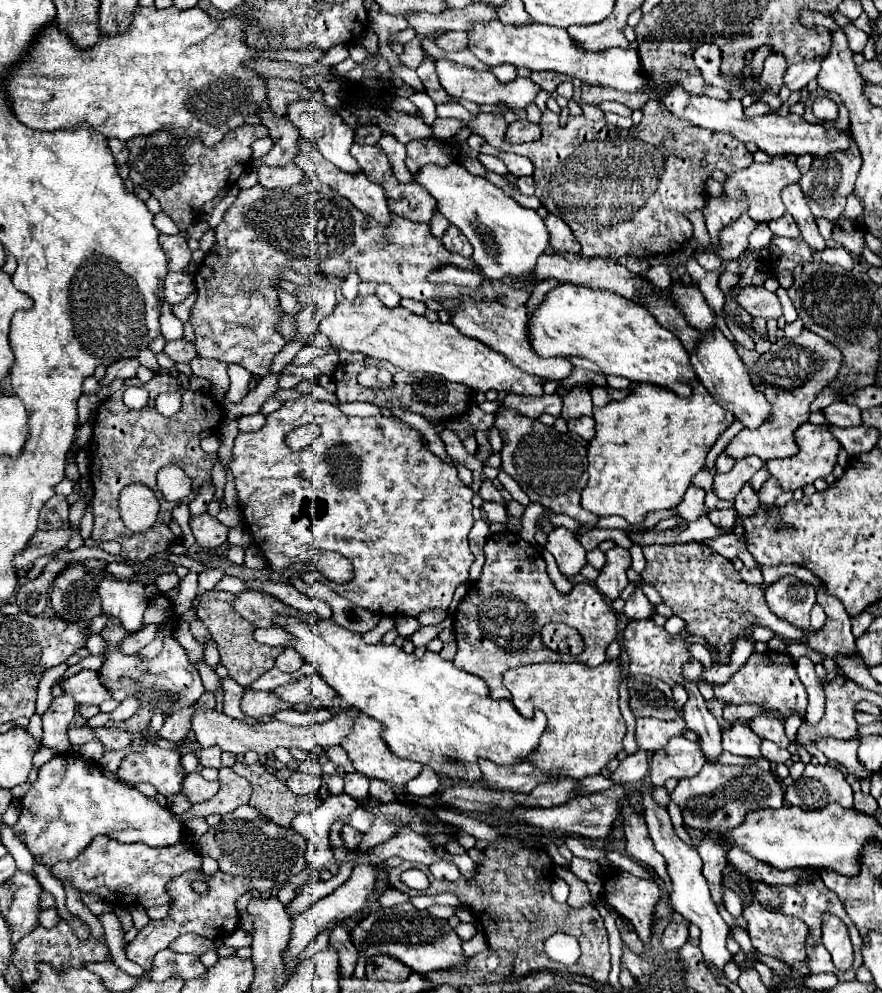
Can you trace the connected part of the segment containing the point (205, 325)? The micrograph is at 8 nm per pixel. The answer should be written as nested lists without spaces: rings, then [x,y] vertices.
[[[308,182],[308,184],[296,184],[292,188],[262,188],[260,184],[248,188],[248,190],[240,190],[240,194],[236,196],[234,204],[224,212],[224,220],[218,224],[218,230],[216,232],[216,240],[214,240],[214,246],[210,248],[210,252],[204,256],[202,264],[198,266],[198,272],[194,274],[194,284],[196,284],[196,292],[198,292],[198,300],[192,308],[192,318],[190,318],[190,324],[194,326],[194,332],[196,332],[196,350],[198,350],[198,356],[202,358],[214,358],[214,360],[222,360],[226,364],[238,364],[238,366],[244,366],[250,374],[254,376],[268,376],[268,368],[274,360],[274,356],[284,348],[286,340],[284,336],[278,332],[278,322],[282,318],[282,308],[280,308],[280,302],[278,302],[278,282],[282,280],[282,270],[284,268],[290,268],[298,274],[304,274],[304,276],[310,276],[314,272],[324,272],[324,274],[350,274],[350,272],[356,272],[360,276],[362,282],[376,282],[376,284],[390,284],[402,298],[414,298],[414,300],[440,300],[440,296],[444,296],[444,292],[440,292],[440,288],[432,288],[432,284],[428,284],[428,272],[434,272],[440,262],[446,264],[446,262],[454,262],[458,264],[458,268],[464,268],[464,270],[470,270],[470,272],[476,272],[472,268],[472,258],[462,258],[460,254],[450,254],[442,242],[438,238],[434,238],[430,234],[430,226],[428,224],[412,224],[410,220],[400,220],[400,216],[392,216],[390,224],[378,224],[376,220],[372,220],[366,212],[360,212],[358,208],[352,206],[350,200],[344,200],[344,196],[340,196],[338,192],[332,192],[328,186],[316,186],[314,182]]]

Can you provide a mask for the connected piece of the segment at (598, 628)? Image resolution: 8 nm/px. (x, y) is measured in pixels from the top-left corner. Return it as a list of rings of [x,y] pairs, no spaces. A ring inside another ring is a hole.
[[[504,530],[492,534],[486,540],[484,554],[486,562],[482,574],[470,584],[470,590],[456,610],[454,632],[458,654],[454,664],[486,680],[494,700],[508,698],[508,690],[502,684],[502,674],[508,668],[536,662],[578,660],[574,656],[558,654],[542,644],[540,630],[550,622],[564,622],[580,632],[586,648],[578,662],[598,666],[606,660],[606,648],[616,640],[616,614],[594,586],[582,582],[576,584],[568,596],[560,596],[546,574],[542,554],[516,532]]]

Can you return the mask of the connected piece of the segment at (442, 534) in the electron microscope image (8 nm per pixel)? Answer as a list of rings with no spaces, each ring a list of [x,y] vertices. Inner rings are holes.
[[[302,396],[300,400],[296,402],[286,402],[282,404],[280,410],[272,412],[270,416],[266,416],[266,424],[258,430],[258,432],[252,432],[252,434],[238,434],[236,440],[234,440],[234,448],[232,448],[232,462],[230,462],[230,470],[234,474],[234,480],[236,480],[236,490],[238,490],[238,502],[240,502],[240,510],[242,510],[242,516],[244,516],[244,522],[246,522],[246,528],[248,532],[252,534],[254,542],[258,544],[258,548],[264,552],[270,568],[274,572],[278,572],[280,576],[286,576],[288,572],[288,566],[294,564],[294,562],[302,562],[302,564],[308,564],[314,560],[314,556],[320,552],[320,550],[334,550],[334,552],[340,552],[344,558],[348,558],[354,566],[354,576],[350,582],[346,584],[336,584],[332,580],[328,580],[322,572],[314,572],[314,574],[308,574],[308,580],[304,580],[306,584],[314,584],[314,582],[320,582],[320,584],[326,584],[330,586],[334,592],[338,592],[340,596],[348,598],[350,602],[354,602],[356,606],[360,608],[366,608],[366,610],[372,610],[372,612],[382,612],[384,616],[400,616],[400,614],[406,614],[406,616],[418,616],[420,612],[424,610],[432,610],[432,608],[442,608],[442,610],[448,610],[450,602],[452,602],[452,596],[454,596],[454,590],[458,588],[458,584],[462,584],[466,578],[468,578],[468,570],[470,570],[470,564],[474,562],[474,554],[470,552],[468,548],[468,532],[474,524],[474,518],[472,518],[472,498],[474,498],[474,492],[470,490],[468,484],[464,484],[460,478],[458,478],[458,470],[452,466],[452,464],[446,464],[440,456],[432,454],[426,446],[426,440],[420,436],[420,432],[416,428],[412,428],[410,424],[402,422],[400,418],[394,418],[394,416],[384,416],[384,414],[376,414],[376,416],[370,416],[370,418],[360,418],[360,416],[346,416],[340,412],[340,408],[336,408],[334,404],[330,402],[320,402],[312,396]],[[310,422],[316,422],[322,430],[322,452],[314,450],[312,446],[308,448],[302,448],[300,452],[294,452],[286,446],[284,438],[290,430],[302,426],[302,424],[310,424]]]

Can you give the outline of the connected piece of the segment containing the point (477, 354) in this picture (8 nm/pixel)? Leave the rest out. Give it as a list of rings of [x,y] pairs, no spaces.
[[[368,296],[366,300],[358,298],[354,302],[342,300],[334,312],[322,320],[320,332],[332,340],[332,346],[362,352],[364,356],[372,356],[376,360],[386,360],[396,368],[408,372],[424,372],[424,374],[440,374],[450,382],[466,384],[476,392],[510,392],[518,396],[542,396],[546,378],[530,376],[512,368],[504,356],[496,356],[496,352],[484,348],[478,340],[468,340],[460,336],[452,324],[444,324],[440,320],[430,322],[424,316],[412,314],[410,310],[398,306],[388,308],[376,296]]]

